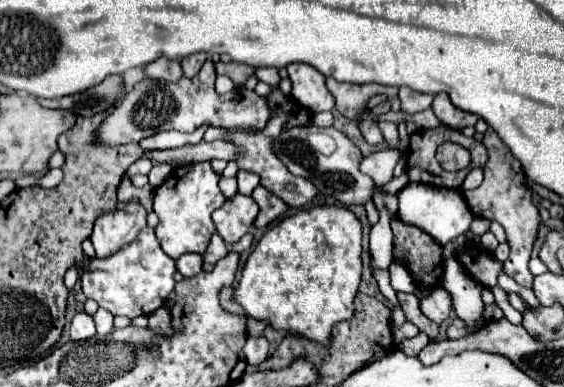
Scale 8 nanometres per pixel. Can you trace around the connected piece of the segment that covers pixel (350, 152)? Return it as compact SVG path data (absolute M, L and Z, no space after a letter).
M294 126L292 130L282 130L278 140L274 140L272 150L274 154L280 158L280 162L294 174L294 176L302 176L306 180L310 180L312 184L316 184L316 188L324 194L324 196L332 196L336 200L340 200L342 204L350 206L350 204L366 204L372 200L374 194L374 182L362 174L358 170L362 152L342 134L334 130L334 142L336 142L336 150L330 156L324 156L322 152L318 152L316 148L312 148L308 144L308 134L310 128L308 126Z

